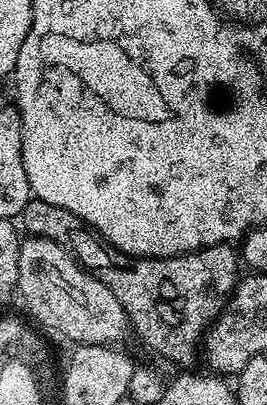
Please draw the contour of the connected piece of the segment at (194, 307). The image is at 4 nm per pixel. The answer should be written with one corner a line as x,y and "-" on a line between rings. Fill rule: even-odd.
38,199
30,200
19,216
19,223
25,226
30,236
49,238
53,241
64,242
65,250
76,258
78,263
107,285
115,293
116,300
123,305
129,318
129,326
157,355
178,363
181,369
189,369
193,358
198,357
206,332
216,321
218,315
229,302
230,295
239,282
237,263
239,267
239,251
233,243
216,243
198,251
188,251
186,255
163,257
162,259
138,259
136,255
128,255
106,243
100,235
84,226
75,213
67,213
67,209
59,209
47,205

